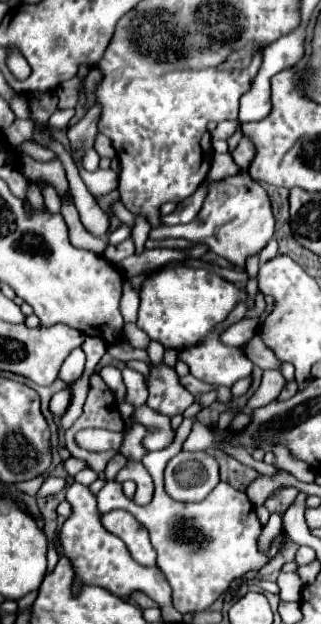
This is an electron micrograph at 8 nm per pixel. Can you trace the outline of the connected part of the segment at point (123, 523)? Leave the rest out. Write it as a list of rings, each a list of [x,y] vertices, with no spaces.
[[[109,511],[101,515],[101,523],[107,531],[117,535],[129,549],[131,557],[143,567],[155,567],[155,549],[149,543],[149,535],[127,511]]]

